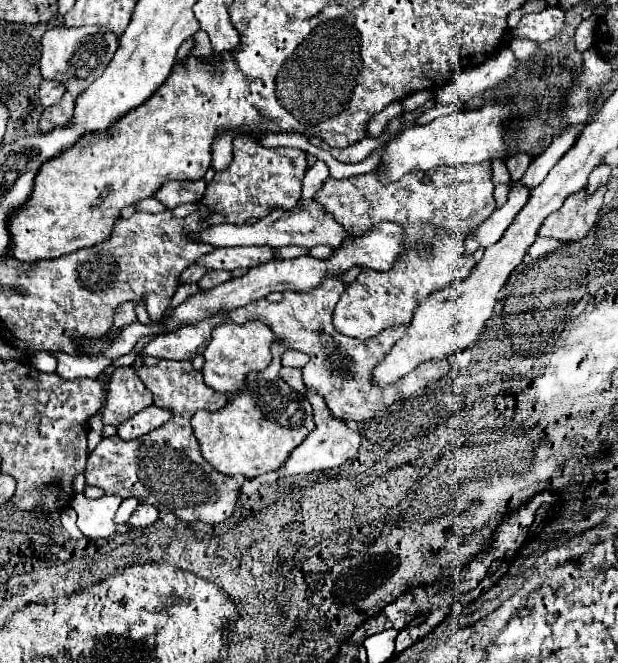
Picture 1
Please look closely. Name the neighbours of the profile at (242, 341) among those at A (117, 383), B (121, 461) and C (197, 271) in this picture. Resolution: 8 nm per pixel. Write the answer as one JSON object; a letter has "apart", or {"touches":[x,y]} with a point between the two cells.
{"A":"apart","B":{"touches":[211,387]},"C":"apart"}

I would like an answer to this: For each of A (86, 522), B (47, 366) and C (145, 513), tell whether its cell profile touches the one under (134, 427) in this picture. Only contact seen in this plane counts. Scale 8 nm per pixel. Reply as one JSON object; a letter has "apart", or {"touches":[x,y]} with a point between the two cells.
{"A":"apart","B":"apart","C":"apart"}

